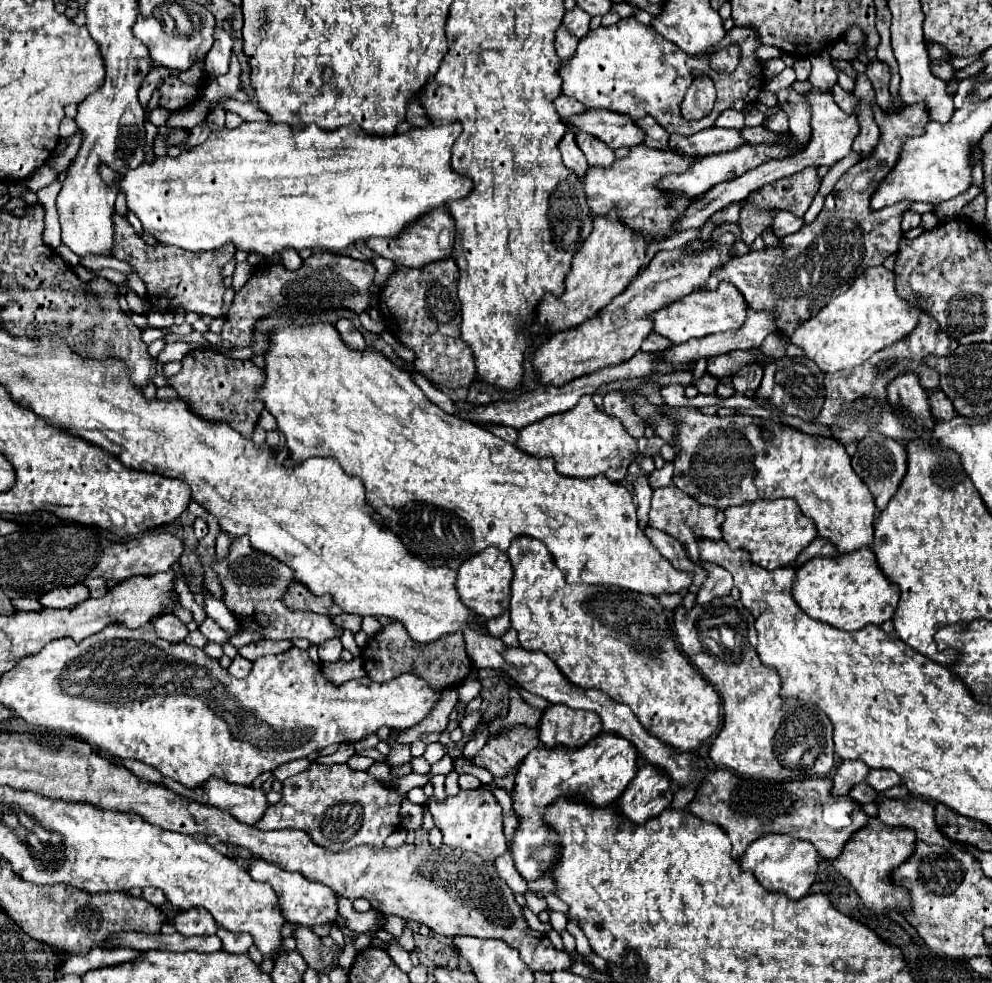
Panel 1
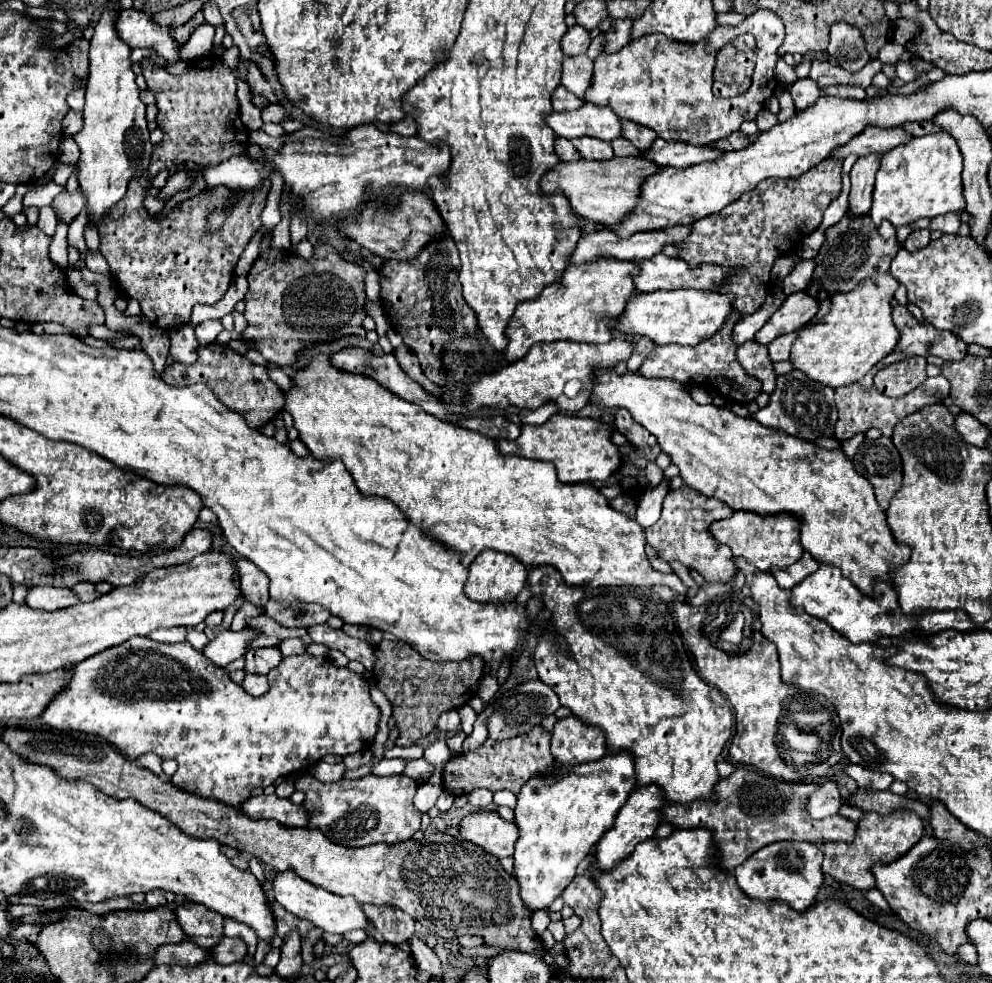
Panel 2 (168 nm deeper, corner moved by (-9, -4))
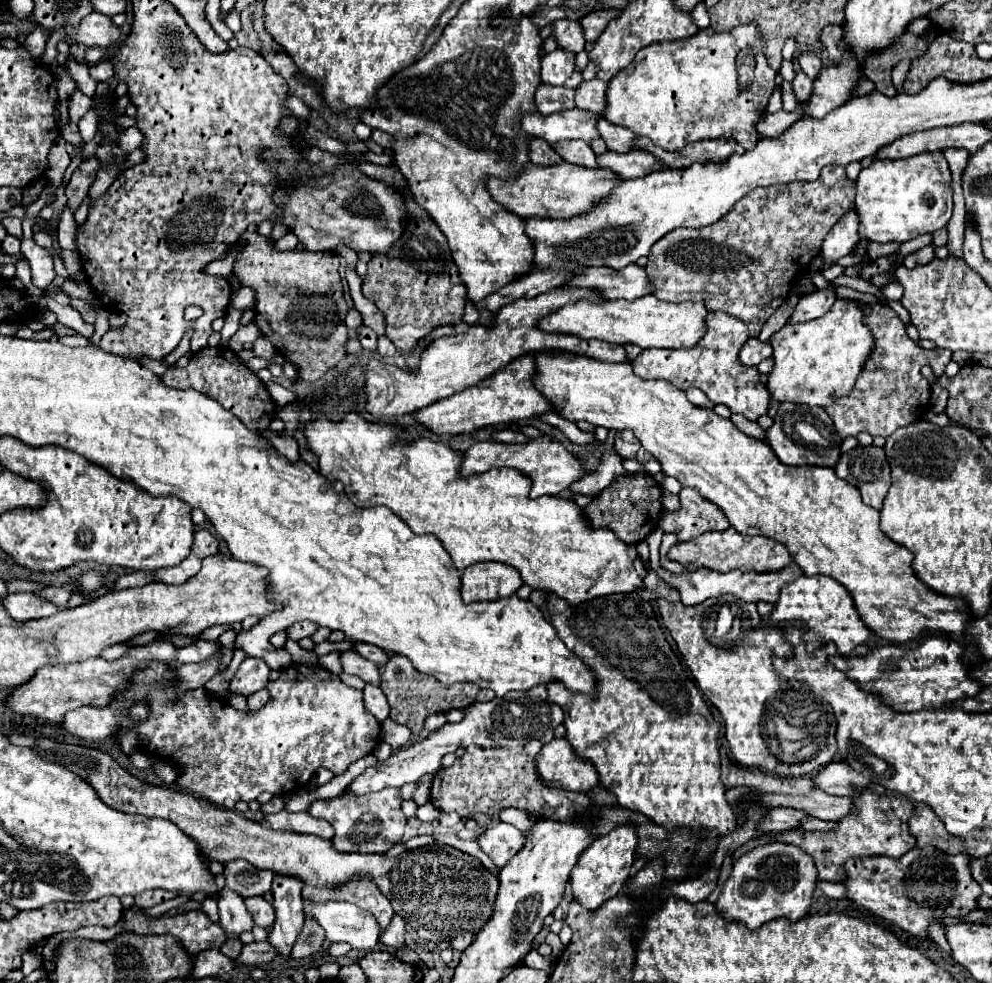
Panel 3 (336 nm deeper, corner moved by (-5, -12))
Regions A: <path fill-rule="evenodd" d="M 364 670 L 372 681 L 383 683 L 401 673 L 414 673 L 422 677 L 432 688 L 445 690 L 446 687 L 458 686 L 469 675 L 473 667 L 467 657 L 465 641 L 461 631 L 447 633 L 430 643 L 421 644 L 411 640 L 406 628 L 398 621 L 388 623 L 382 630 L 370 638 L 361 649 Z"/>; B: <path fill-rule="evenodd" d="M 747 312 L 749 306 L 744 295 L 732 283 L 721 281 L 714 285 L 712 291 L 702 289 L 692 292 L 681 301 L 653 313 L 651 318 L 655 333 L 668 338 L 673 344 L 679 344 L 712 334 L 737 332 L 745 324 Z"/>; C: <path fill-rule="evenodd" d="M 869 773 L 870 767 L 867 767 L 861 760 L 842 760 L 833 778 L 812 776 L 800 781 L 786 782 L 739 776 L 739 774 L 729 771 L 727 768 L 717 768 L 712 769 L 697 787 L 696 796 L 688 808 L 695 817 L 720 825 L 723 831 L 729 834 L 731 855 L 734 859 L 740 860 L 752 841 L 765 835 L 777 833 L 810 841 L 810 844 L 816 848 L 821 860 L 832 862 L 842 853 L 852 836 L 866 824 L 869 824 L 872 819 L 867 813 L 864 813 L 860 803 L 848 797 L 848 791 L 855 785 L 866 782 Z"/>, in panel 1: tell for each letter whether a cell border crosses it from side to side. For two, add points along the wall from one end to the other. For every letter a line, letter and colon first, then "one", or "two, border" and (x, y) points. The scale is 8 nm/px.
A: one
B: one
C: two, border (833, 778), (831, 791), (835, 795), (847, 796)

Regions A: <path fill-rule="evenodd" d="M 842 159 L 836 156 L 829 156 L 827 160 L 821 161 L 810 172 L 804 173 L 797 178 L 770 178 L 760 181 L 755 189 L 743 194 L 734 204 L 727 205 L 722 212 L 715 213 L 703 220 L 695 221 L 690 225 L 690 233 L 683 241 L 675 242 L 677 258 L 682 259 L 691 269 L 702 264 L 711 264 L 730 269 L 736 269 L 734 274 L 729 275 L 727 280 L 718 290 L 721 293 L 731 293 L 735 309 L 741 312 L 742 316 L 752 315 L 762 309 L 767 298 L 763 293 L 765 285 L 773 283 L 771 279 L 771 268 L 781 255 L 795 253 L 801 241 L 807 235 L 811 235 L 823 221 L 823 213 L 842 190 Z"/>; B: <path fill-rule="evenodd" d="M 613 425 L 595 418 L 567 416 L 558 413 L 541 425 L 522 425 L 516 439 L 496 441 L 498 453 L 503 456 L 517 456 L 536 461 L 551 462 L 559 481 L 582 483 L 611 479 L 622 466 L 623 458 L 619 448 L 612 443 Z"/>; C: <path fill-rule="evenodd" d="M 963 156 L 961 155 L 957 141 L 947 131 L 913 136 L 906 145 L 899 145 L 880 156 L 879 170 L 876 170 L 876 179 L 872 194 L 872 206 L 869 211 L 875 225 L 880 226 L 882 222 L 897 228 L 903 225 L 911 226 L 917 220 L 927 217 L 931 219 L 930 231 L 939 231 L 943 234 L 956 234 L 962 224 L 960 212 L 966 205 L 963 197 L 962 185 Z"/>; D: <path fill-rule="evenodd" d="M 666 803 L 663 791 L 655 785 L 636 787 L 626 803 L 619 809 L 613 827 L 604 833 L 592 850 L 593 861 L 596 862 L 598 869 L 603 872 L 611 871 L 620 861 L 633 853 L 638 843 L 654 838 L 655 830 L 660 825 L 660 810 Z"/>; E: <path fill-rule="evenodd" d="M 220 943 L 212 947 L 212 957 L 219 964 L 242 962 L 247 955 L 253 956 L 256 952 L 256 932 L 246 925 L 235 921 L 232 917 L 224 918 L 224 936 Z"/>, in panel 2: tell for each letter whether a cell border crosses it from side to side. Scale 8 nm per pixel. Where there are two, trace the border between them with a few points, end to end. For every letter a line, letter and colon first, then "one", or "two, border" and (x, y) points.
A: one
B: one
C: two, border (959, 212), (950, 211), (944, 215), (934, 216), (931, 219)
D: one
E: two, border (224, 936), (240, 937), (246, 943), (248, 954)

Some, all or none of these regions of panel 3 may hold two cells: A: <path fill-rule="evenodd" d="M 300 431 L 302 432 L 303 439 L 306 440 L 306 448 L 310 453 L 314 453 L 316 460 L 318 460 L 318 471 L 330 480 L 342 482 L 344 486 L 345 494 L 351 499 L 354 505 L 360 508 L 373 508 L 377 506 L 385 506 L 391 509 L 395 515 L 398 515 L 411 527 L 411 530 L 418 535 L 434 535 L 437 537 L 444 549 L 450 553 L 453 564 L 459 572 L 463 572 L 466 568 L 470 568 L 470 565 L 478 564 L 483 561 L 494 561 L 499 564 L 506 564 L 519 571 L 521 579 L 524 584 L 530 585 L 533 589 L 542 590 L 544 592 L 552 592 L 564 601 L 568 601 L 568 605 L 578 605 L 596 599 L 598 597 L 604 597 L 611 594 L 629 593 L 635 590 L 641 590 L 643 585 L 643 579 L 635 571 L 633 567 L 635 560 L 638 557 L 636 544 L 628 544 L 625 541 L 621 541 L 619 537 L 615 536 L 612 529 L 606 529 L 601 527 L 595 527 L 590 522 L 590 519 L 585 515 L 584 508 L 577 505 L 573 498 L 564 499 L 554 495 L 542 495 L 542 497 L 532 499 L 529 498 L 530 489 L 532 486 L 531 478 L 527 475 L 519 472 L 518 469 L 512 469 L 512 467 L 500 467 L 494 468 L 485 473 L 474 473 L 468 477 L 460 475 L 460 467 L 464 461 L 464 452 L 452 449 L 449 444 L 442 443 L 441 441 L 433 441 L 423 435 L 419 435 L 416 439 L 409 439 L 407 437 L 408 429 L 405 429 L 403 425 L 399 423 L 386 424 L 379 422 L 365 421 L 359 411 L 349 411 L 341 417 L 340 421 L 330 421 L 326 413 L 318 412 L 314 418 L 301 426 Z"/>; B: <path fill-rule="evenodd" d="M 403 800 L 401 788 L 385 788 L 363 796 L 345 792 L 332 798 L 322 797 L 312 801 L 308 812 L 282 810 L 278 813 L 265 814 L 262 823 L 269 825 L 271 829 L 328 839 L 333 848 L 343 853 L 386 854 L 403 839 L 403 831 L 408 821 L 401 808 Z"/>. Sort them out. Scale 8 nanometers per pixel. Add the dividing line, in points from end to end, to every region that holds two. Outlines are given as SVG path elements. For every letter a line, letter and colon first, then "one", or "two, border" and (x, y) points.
A: one
B: two, border (307, 812), (312, 816), (324, 819), (330, 825), (333, 830), (330, 840)

